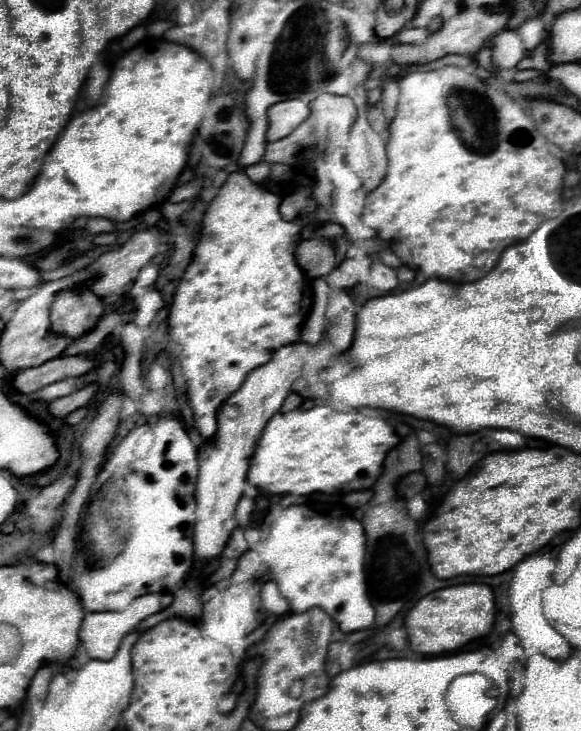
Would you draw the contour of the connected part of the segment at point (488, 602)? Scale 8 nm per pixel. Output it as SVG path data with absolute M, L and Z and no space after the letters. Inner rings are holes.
M485 583L453 585L425 595L407 615L405 629L409 631L411 649L421 655L441 655L461 649L473 639L487 637L495 621L493 591Z

